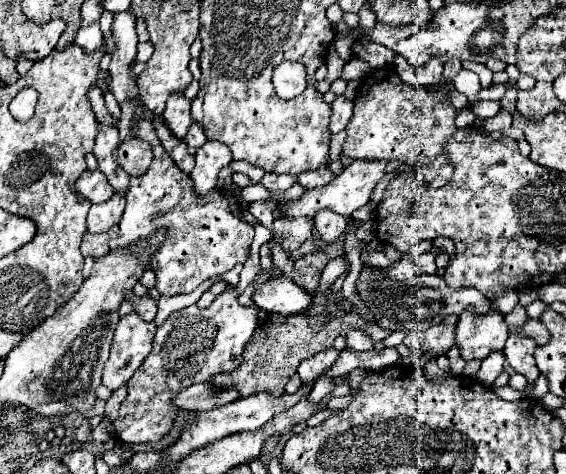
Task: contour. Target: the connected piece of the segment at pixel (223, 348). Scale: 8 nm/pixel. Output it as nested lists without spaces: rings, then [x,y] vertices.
[[[229,286],[225,292],[221,292],[211,302],[211,306],[207,310],[201,310],[197,306],[189,306],[189,308],[183,308],[179,312],[173,312],[157,328],[155,338],[153,338],[153,350],[149,352],[147,360],[141,364],[141,368],[135,372],[135,376],[131,376],[131,379],[127,382],[127,396],[121,404],[119,418],[113,422],[117,440],[123,442],[123,444],[151,442],[151,440],[159,440],[163,434],[167,434],[175,414],[179,412],[177,408],[173,408],[171,400],[183,388],[187,388],[195,382],[205,382],[205,380],[209,380],[209,376],[213,376],[217,372],[231,372],[231,370],[235,370],[235,366],[239,366],[241,352],[243,352],[247,340],[253,336],[255,328],[259,326],[257,312],[259,312],[259,308],[255,304],[249,304],[249,306],[239,304],[235,286]]]

